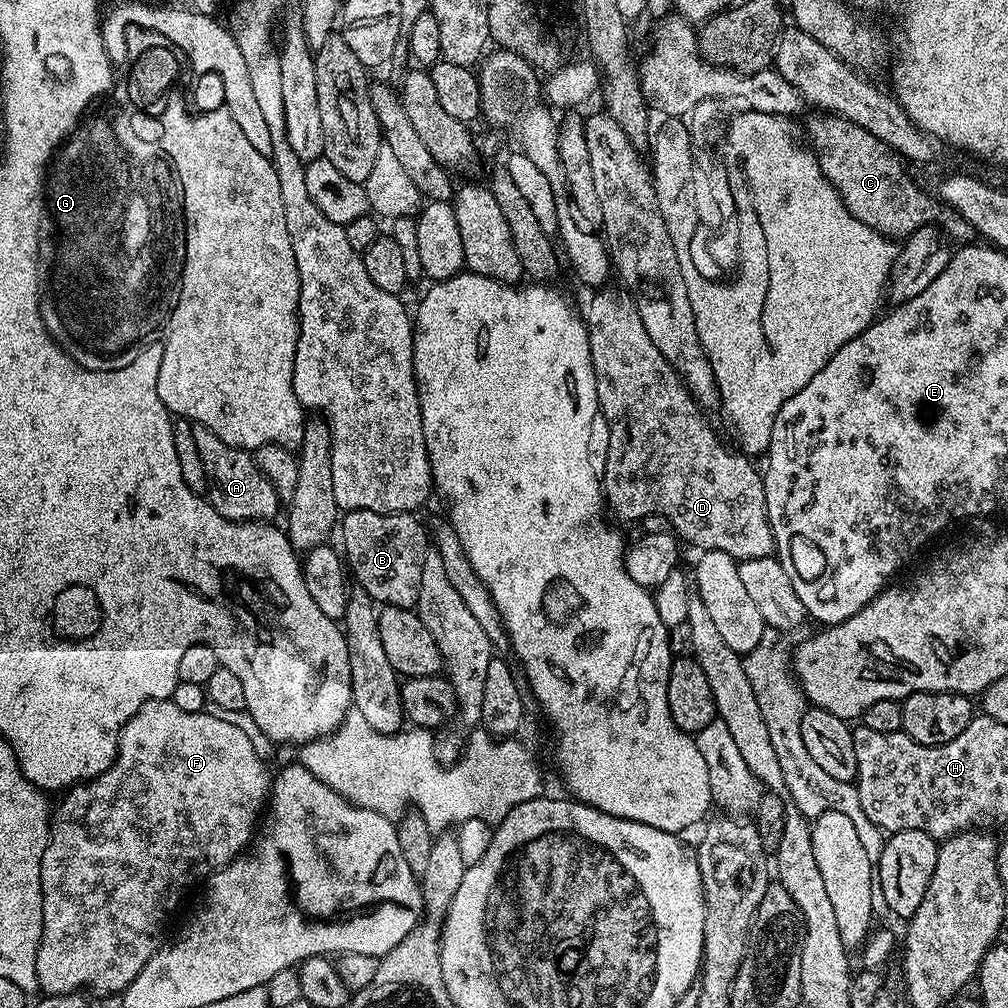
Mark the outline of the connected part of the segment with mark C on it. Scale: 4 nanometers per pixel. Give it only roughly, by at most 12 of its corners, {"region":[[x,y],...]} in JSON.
{"region":[[808,120],[824,177],[867,228],[908,238],[937,224],[956,242],[972,223],[904,173],[870,130]]}

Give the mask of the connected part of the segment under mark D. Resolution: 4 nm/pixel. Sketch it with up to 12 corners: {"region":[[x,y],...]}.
{"region":[[631,299],[586,327],[602,491],[681,541],[773,555],[764,478],[728,452]]}

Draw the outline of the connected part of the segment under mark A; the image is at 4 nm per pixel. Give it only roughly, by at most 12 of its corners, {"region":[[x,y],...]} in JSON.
{"region":[[192,425],[206,499],[227,520],[268,522],[280,495],[245,449]]}

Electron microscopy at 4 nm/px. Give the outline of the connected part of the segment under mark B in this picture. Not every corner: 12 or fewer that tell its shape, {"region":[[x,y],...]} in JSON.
{"region":[[406,512],[343,513],[343,557],[377,605],[416,607],[429,533]]}

